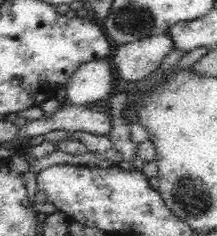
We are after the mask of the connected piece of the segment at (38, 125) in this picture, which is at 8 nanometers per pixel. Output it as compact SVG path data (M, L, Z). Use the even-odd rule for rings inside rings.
M63 102L51 116L29 121L18 130L16 136L19 140L25 141L55 131L83 131L103 136L111 130L111 125L109 112L92 111L84 105Z

